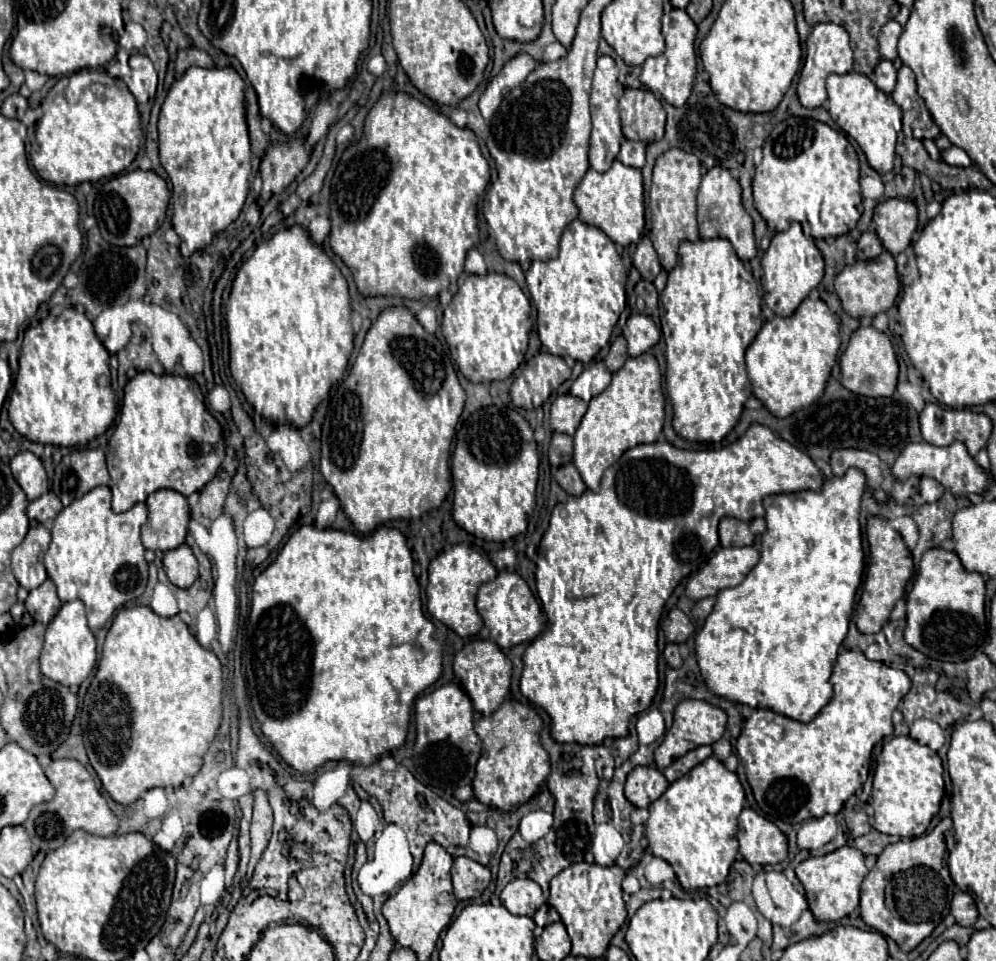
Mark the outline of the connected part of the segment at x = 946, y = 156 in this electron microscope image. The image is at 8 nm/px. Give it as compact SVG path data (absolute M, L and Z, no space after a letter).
M952 146L952 148L944 150L942 152L942 160L946 164L950 164L950 166L962 166L962 168L972 166L972 160L968 158L968 154L962 148L958 148L958 146Z

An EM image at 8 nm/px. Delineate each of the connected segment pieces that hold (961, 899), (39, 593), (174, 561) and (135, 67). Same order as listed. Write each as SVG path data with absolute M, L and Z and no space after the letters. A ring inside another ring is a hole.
M956 892L950 904L950 914L956 918L956 924L960 926L974 926L978 918L978 910L972 896L966 892Z
M46 580L38 588L30 590L24 606L26 606L26 614L30 614L30 618L34 622L48 626L50 620L58 614L58 608L62 606L62 602L56 596L54 584L50 580Z
M186 544L168 550L162 564L168 580L178 588L190 588L198 578L198 562Z
M134 54L129 58L130 78L126 85L130 92L138 98L140 104L146 104L150 98L154 98L158 84L158 74L150 62L148 56ZM150 92L150 94L148 94ZM146 98L146 100L140 100Z

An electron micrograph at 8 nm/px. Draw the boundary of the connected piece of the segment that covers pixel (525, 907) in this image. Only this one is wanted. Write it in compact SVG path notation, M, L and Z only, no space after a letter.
M516 878L506 884L500 900L508 912L514 916L534 916L534 912L544 904L540 886L530 878Z

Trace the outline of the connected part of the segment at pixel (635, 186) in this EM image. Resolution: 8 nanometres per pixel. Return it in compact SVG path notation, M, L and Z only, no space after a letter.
M614 160L612 168L604 174L596 170L588 170L582 182L574 190L574 204L580 210L580 220L584 224L596 226L614 244L628 246L632 242L638 242L642 230L644 230L644 192L642 192L642 172L638 168L624 166L622 162Z

